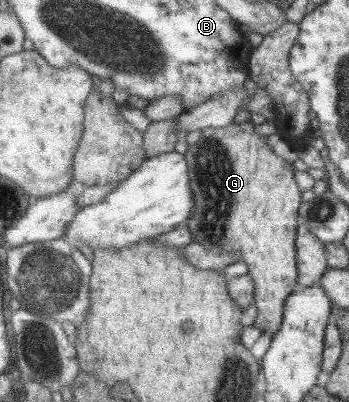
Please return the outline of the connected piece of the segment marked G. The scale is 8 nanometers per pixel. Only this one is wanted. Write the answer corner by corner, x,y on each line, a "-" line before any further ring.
245,121
240,124
230,123
223,128
205,128
202,136
187,147
183,157
187,164
192,206
189,217
185,217
183,223
191,233
193,242
206,246
207,252
213,255
236,253
240,257
247,266
246,275
253,282
252,304
256,307
257,315
252,326
261,333
273,335
280,328
286,297
298,288
294,242
301,192
293,179
295,168
292,163
275,156
265,144
265,136
255,133
253,126
251,122

